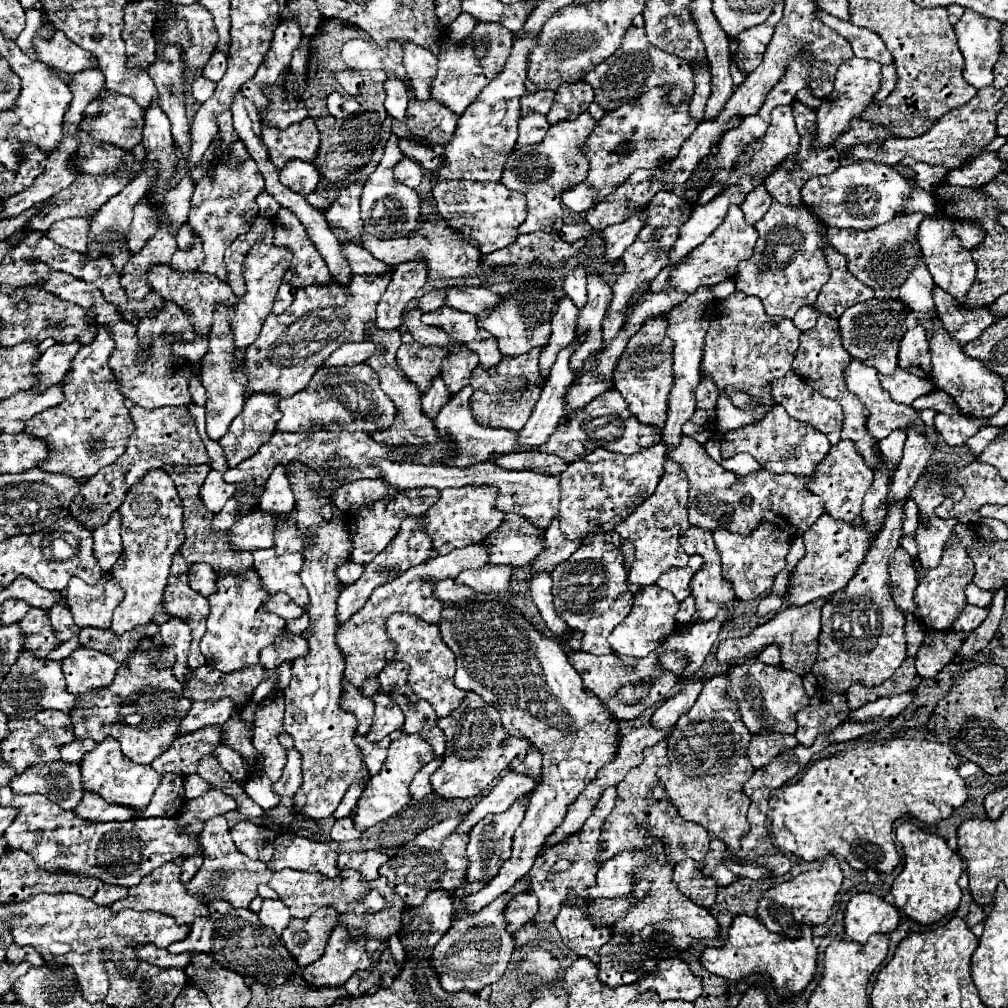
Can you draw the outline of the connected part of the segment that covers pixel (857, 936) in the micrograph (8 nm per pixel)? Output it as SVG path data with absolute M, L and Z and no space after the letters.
M858 893L850 899L844 913L846 935L854 943L866 943L870 935L888 935L896 931L900 923L900 913L894 905L888 905L882 897L874 893Z

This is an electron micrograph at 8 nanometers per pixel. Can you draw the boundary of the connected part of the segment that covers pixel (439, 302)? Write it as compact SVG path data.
M434 289L434 291L428 291L424 297L420 297L418 305L422 311L436 311L440 307L444 307L444 297L446 297L446 291L442 289Z

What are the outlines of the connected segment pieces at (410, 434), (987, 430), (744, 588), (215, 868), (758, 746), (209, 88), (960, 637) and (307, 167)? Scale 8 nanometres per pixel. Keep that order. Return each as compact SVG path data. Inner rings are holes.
M374 323L366 325L366 339L368 341L378 341L380 347L376 349L376 353L366 361L378 375L380 375L380 387L382 391L394 401L394 405L398 407L398 419L394 421L394 425L382 433L374 433L372 437L378 443L388 443L388 447L422 447L422 455L414 455L414 459L398 459L398 461L412 461L412 463L422 463L422 465L430 465L430 463L440 463L438 455L442 455L442 459L446 459L446 451L450 451L450 443L440 439L436 433L436 427L432 423L432 419L428 419L422 411L420 411L420 391L414 387L414 383L410 383L404 375L404 371L398 367L396 363L396 349L400 347L400 333L398 331L380 331Z
M990 425L980 427L980 431L978 431L970 441L966 441L968 455L970 455L972 459L976 459L976 457L984 451L984 447L986 447L990 441L994 441L994 439L996 439L998 431L1000 431L1000 427L990 427Z
M764 523L760 529L752 533L752 537L734 535L724 527L714 531L714 541L722 557L722 577L732 583L734 595L740 601L752 601L766 595L772 589L774 577L786 565L790 535L786 531L778 531L776 527L768 527L768 525L770 523Z
M222 815L210 819L204 823L200 831L200 845L202 845L202 857L204 863L196 871L196 875L188 881L186 893L192 897L198 897L202 903L212 901L228 901L234 907L248 907L254 897L258 897L258 885L268 883L272 877L272 871L262 861L246 859L230 839L230 827Z
M754 735L748 747L748 759L756 769L760 769L780 753L794 749L796 745L798 741L794 735Z
M202 75L196 77L194 83L192 83L192 95L194 95L194 99L198 103L204 103L206 99L210 99L212 93L214 93L214 89L216 89L216 83L210 81L210 79L206 79L206 77L202 77Z
M958 631L927 632L926 639L916 655L916 671L920 677L936 677L944 665L954 661L964 643L964 633Z
M300 159L290 161L282 171L280 171L280 183L286 185L288 189L308 195L316 191L316 185L320 181L320 171L312 163L302 163Z

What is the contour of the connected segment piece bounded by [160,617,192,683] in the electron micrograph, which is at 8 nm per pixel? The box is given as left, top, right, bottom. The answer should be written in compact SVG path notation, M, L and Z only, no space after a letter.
M170 619L160 627L160 637L162 643L166 647L170 647L176 655L176 663L174 663L174 675L178 681L184 683L186 679L186 671L190 669L186 659L188 659L188 647L190 647L190 629L186 623L182 623L182 619Z

